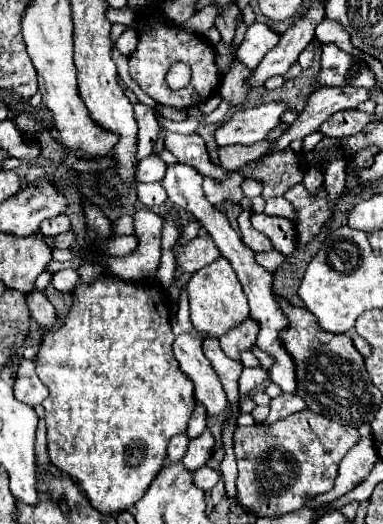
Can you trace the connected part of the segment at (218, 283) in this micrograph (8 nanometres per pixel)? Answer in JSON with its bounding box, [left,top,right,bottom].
[188,255,250,337]

